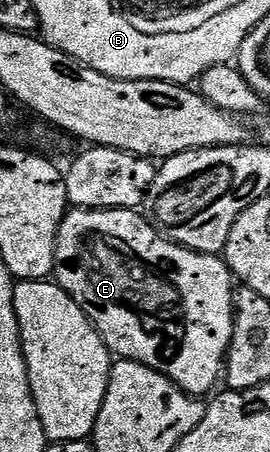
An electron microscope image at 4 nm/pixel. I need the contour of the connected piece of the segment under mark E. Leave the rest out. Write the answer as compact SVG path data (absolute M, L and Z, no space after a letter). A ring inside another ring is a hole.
M72 208L71 211L65 215L64 220L60 223L60 229L58 230L58 238L56 239L56 271L54 273L55 283L59 284L62 290L66 290L66 294L70 294L70 298L74 298L74 302L78 302L78 306L82 306L82 310L90 317L93 326L98 330L98 334L104 340L104 345L108 347L108 351L115 354L122 360L133 360L139 364L145 364L150 366L154 370L158 370L164 376L168 376L173 382L178 385L184 392L187 392L189 396L195 396L197 398L207 397L207 392L215 386L216 383L221 383L222 377L226 372L226 361L228 358L228 347L232 341L232 335L234 334L234 322L236 321L236 292L232 284L234 285L234 277L232 271L224 263L223 259L219 255L211 256L210 254L202 254L201 252L195 252L189 248L184 248L180 244L175 244L173 240L169 240L167 236L163 235L159 228L152 223L151 219L145 218L143 215L140 217L139 211L130 208L111 208L110 210L94 210L93 208Z

